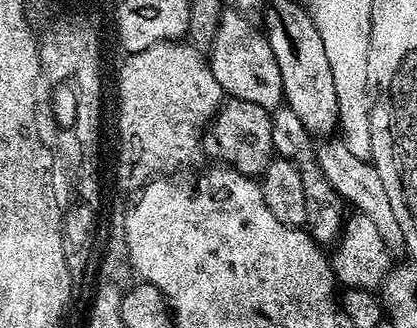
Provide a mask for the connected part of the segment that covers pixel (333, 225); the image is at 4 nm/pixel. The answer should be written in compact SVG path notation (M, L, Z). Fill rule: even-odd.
M286 105L276 107L272 116L273 145L276 156L289 159L299 166L301 183L305 185L305 213L307 214L306 230L312 239L320 245L331 245L338 240L345 222L345 203L335 191L333 185L323 176L322 170L316 159L316 144L311 132L301 125L301 117L293 113L293 109Z

